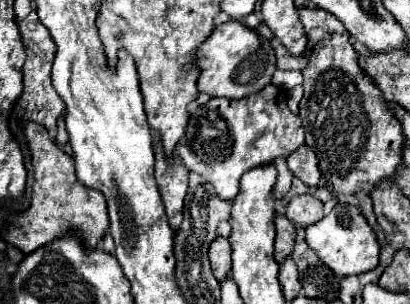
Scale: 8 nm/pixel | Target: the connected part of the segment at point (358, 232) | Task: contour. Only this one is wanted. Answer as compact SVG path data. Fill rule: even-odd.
M338 202L328 216L324 216L320 222L308 226L306 230L306 242L316 250L316 254L322 258L322 262L332 268L338 276L350 276L350 274L362 274L378 266L380 256L380 244L376 238L376 232L368 224L366 216L360 212L356 204L350 202Z

